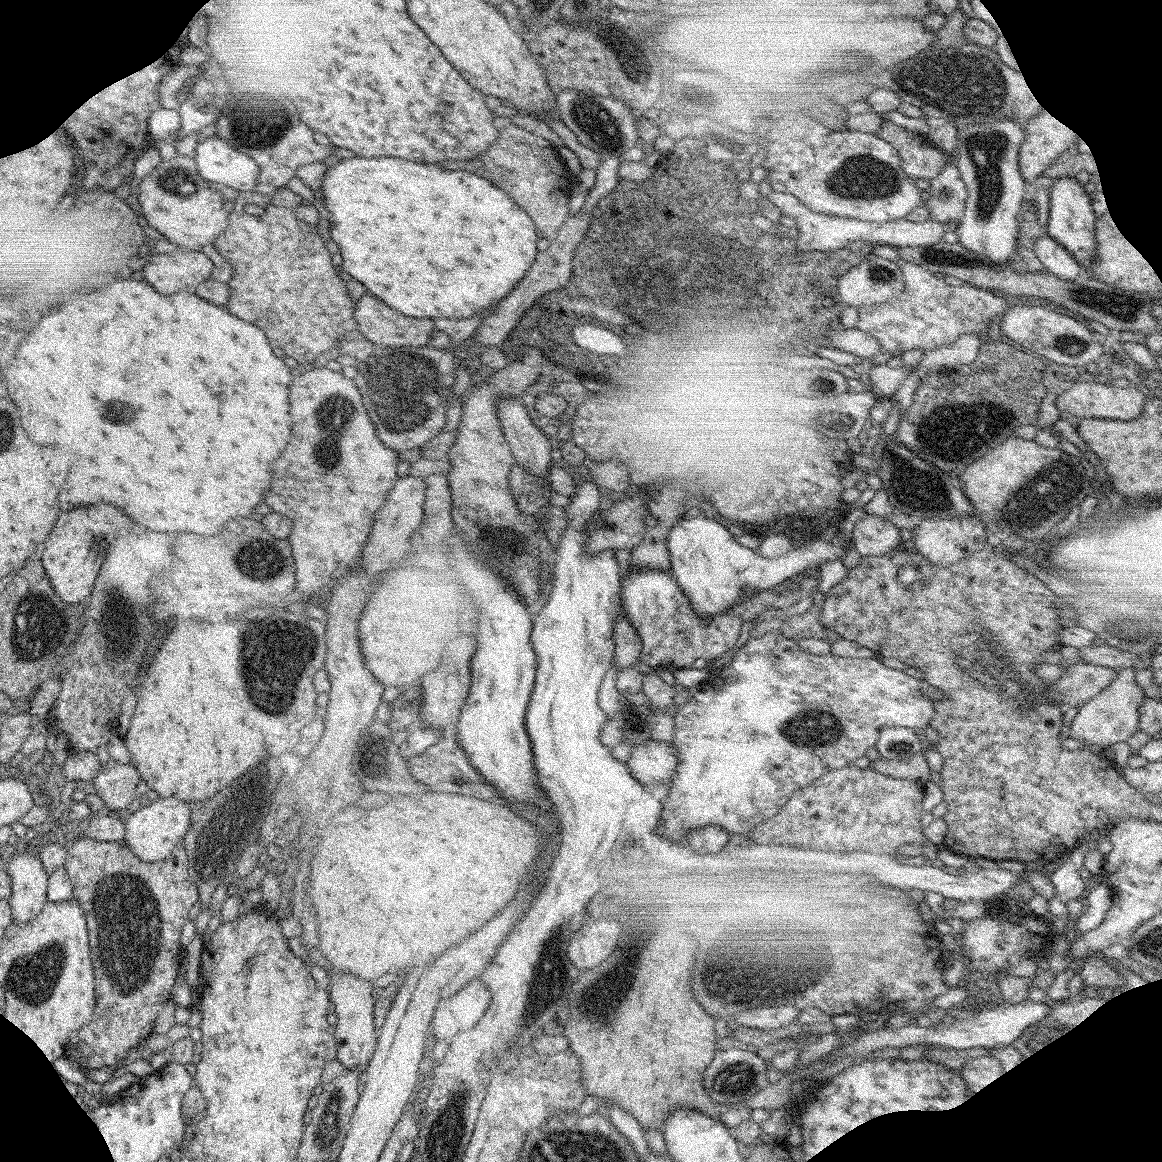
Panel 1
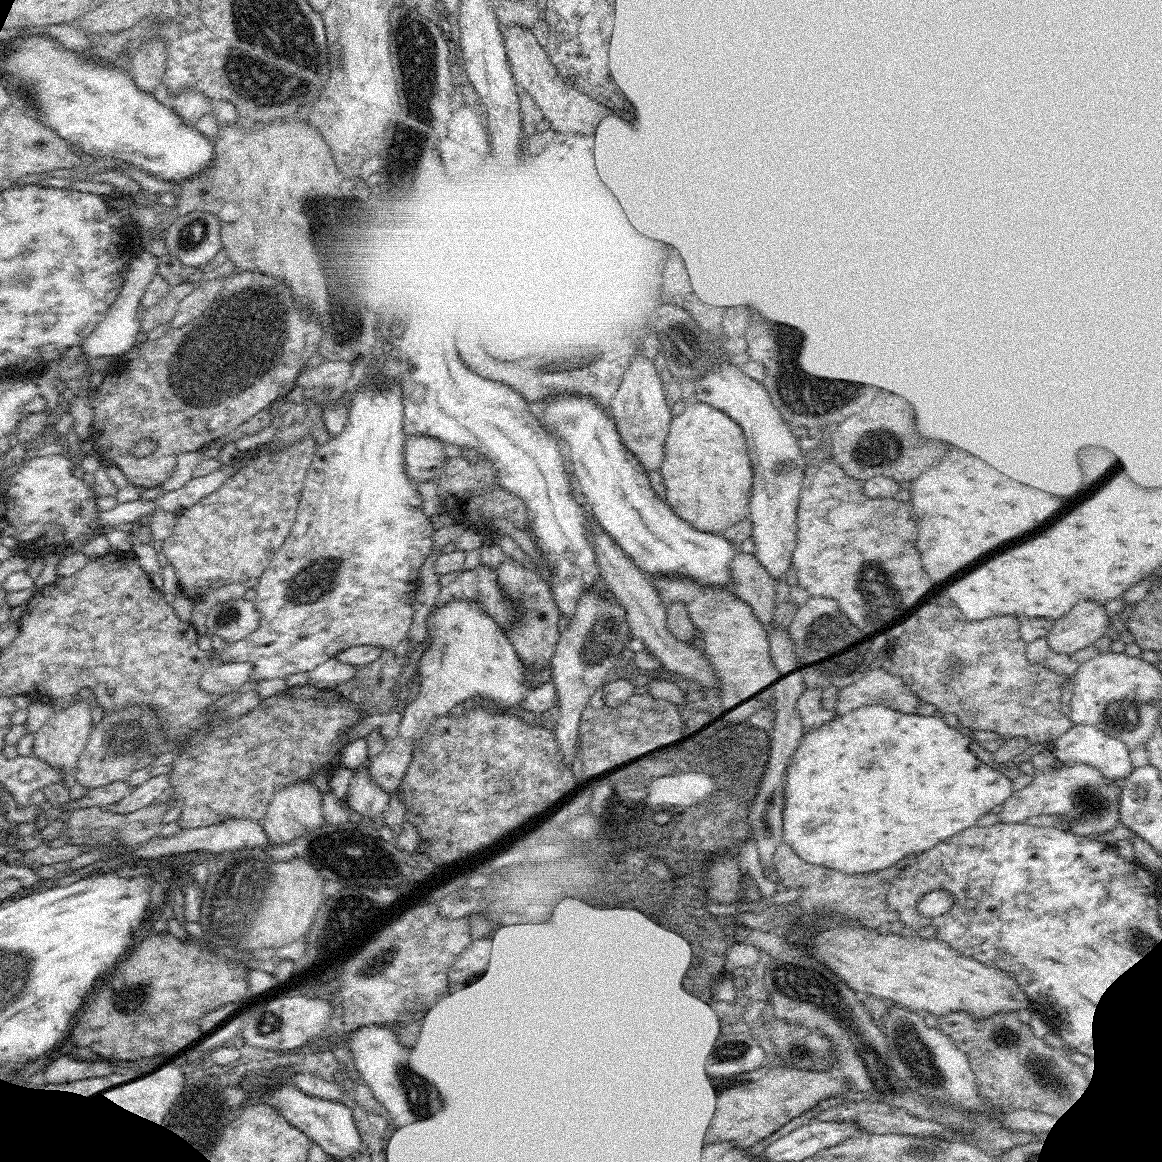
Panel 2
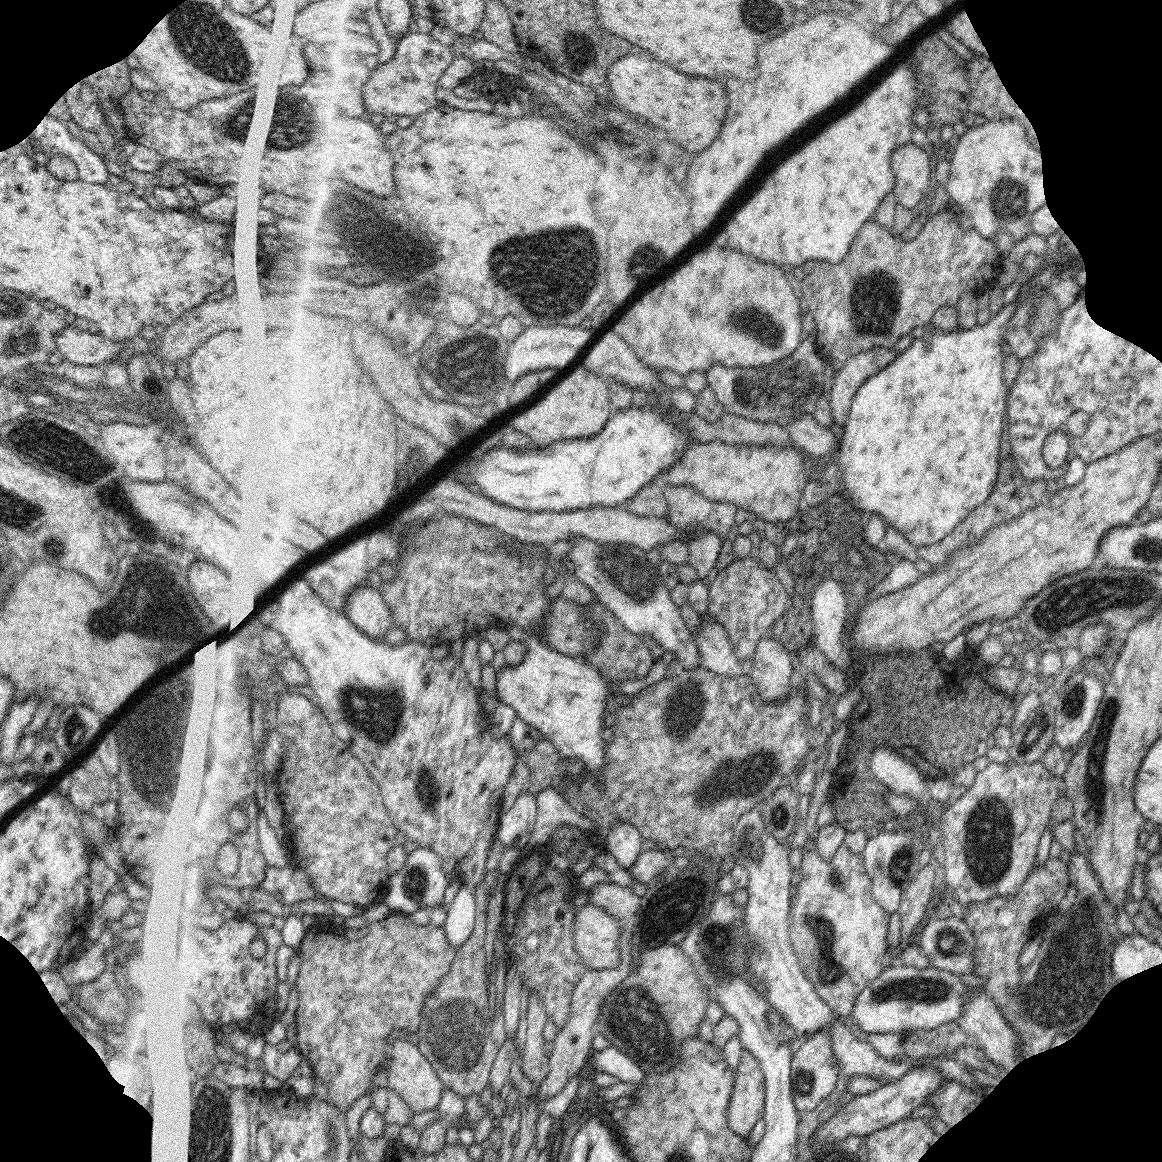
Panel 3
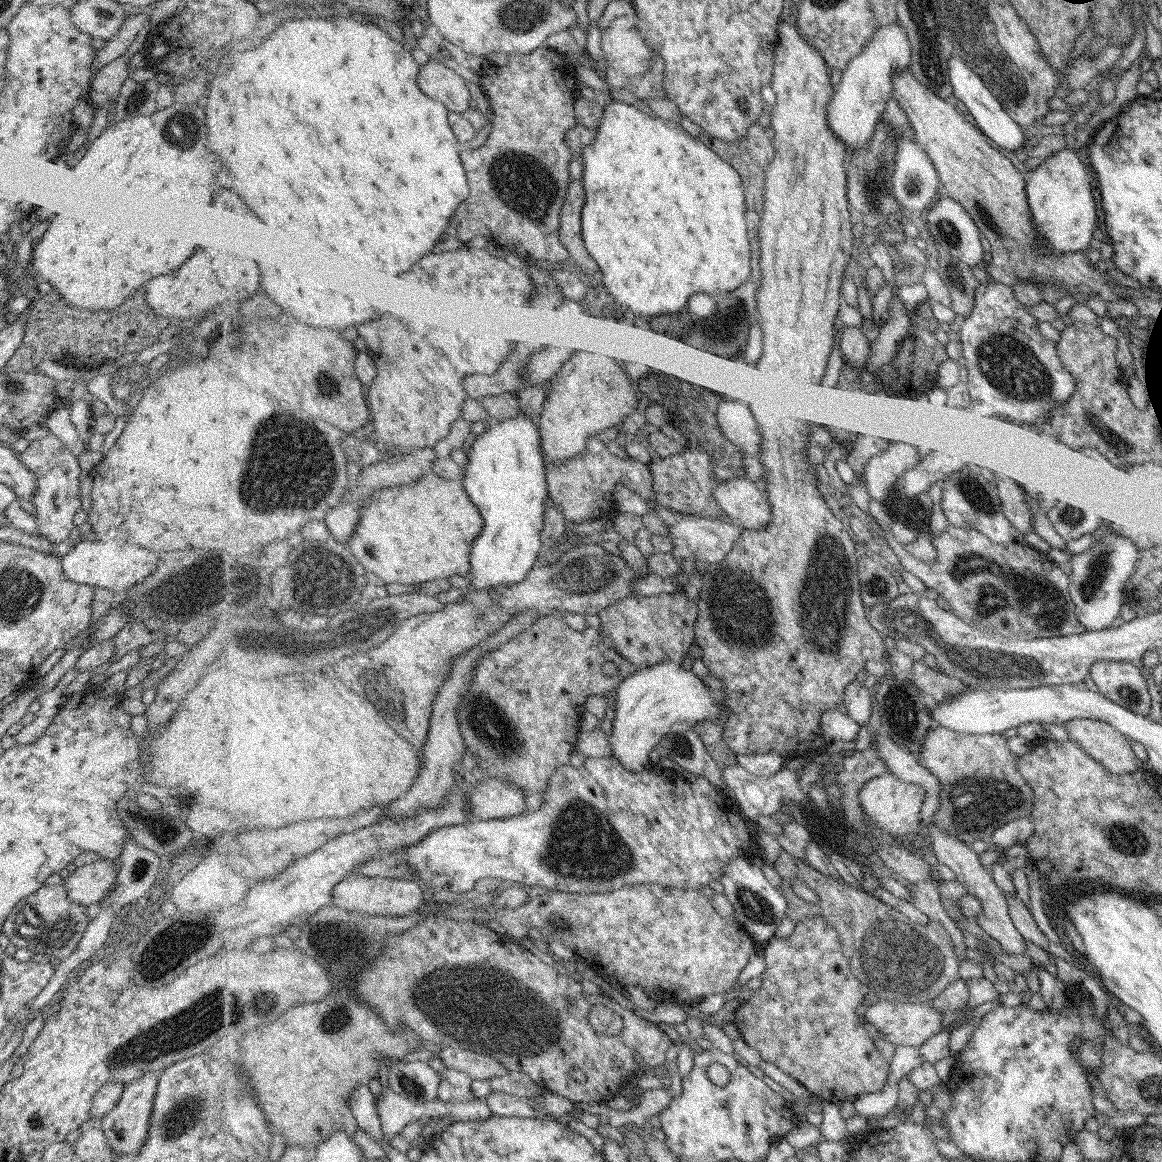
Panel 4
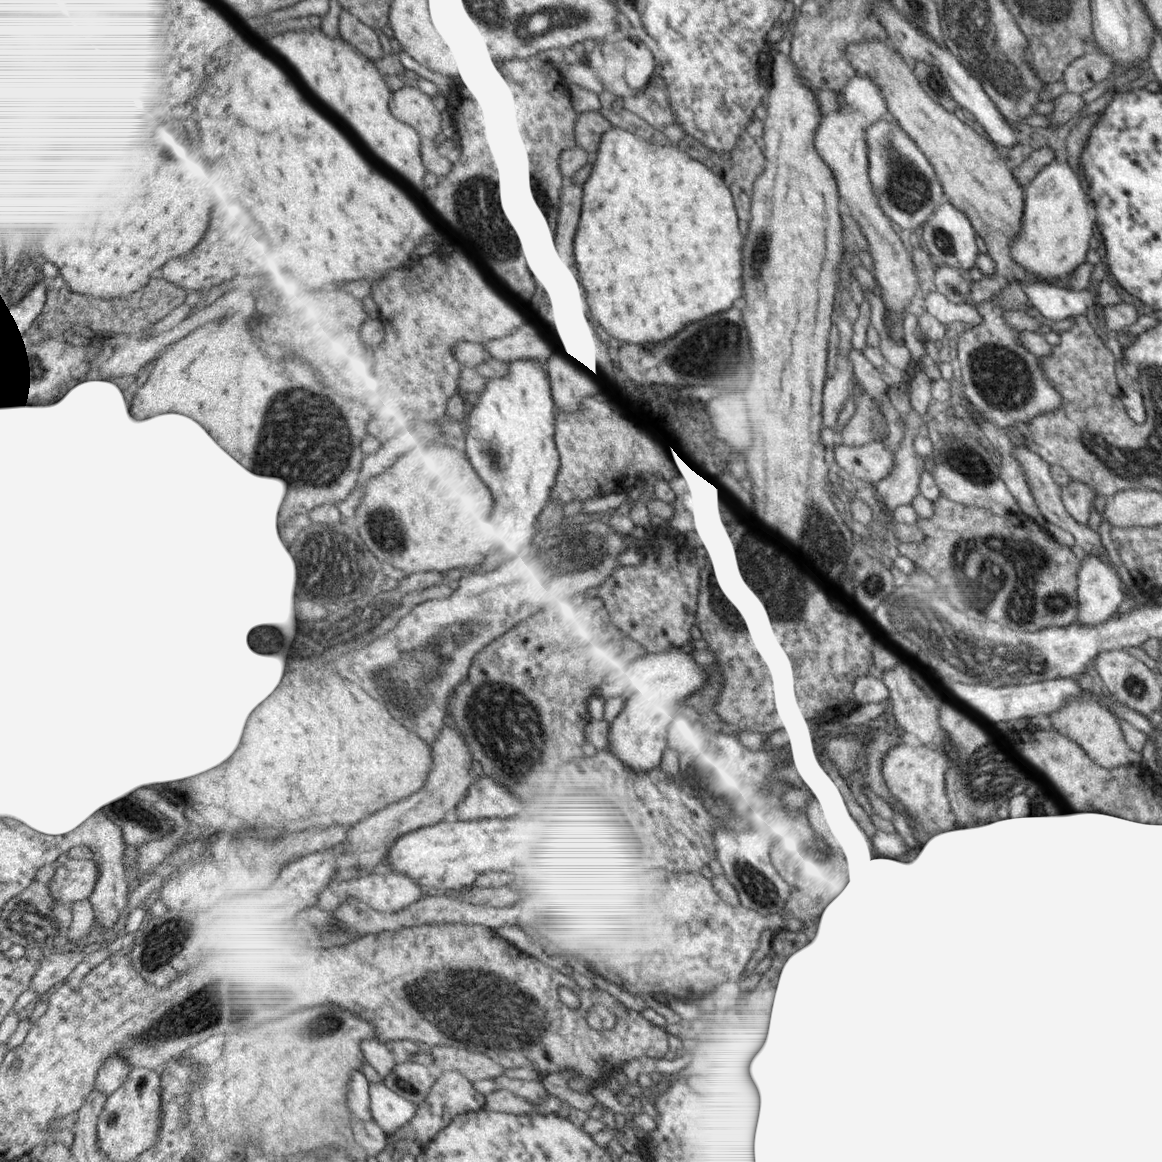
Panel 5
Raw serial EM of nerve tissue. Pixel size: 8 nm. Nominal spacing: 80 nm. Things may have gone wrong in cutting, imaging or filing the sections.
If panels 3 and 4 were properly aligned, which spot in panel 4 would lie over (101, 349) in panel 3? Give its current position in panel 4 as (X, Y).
(117, 858)

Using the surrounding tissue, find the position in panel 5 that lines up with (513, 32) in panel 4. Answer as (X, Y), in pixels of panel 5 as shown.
(511, 42)

